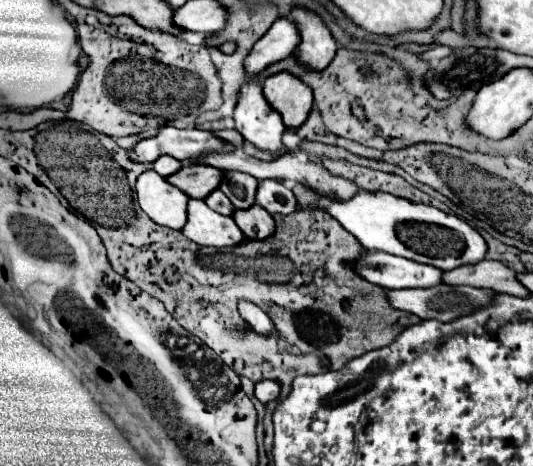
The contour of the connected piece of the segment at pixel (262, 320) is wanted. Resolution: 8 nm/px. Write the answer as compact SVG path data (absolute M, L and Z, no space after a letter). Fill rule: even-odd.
M240 300L238 302L238 312L240 316L250 324L250 328L258 334L268 334L268 332L274 332L274 324L272 320L268 318L266 312L262 312L254 302L250 300Z

